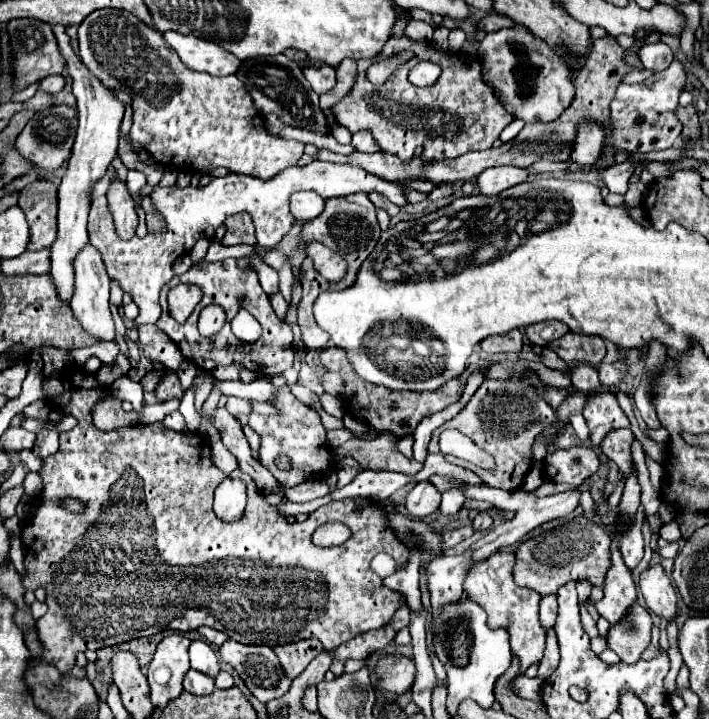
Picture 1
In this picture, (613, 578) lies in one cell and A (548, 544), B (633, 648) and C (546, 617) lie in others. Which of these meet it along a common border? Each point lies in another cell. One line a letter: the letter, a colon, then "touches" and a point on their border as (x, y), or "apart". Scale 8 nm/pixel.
A: touches (610, 559)
B: touches (624, 616)
C: apart

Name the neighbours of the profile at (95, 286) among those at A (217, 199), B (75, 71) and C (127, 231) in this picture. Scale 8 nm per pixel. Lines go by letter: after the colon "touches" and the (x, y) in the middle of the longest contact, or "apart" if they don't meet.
A: touches (102, 261)
B: touches (74, 272)
C: apart

